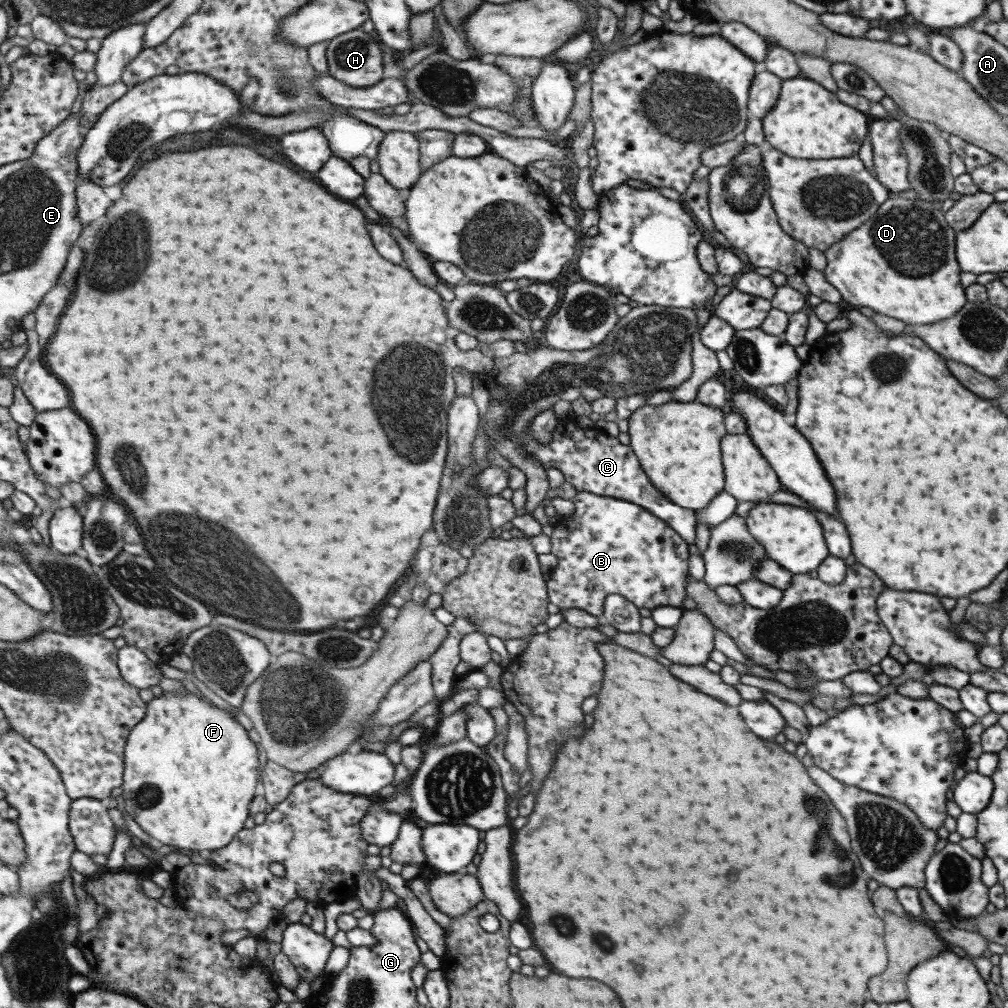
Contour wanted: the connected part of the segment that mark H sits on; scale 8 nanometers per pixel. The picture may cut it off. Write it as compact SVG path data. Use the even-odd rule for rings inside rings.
M362 28L328 43L329 74L355 88L367 88L383 80L383 50Z

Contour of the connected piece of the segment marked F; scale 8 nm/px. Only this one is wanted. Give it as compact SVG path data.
M187 691L186 693L165 693L160 697L154 697L148 702L148 714L139 723L136 724L129 735L128 743L126 744L125 755L126 769L124 772L124 786L122 787L123 797L121 802L125 811L133 816L139 822L139 826L143 830L147 830L153 838L161 840L163 844L171 844L171 846L179 846L179 848L189 848L189 850L200 851L204 854L210 851L216 851L225 848L229 843L236 839L245 828L245 822L249 818L250 807L252 806L253 799L261 792L259 784L259 750L257 750L257 743L249 738L249 731L243 728L243 724L237 720L236 717L231 716L228 710L217 708L209 699L205 700Z

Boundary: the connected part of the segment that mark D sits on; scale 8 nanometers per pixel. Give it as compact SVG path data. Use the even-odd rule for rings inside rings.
M889 194L877 212L841 240L824 250L825 280L840 294L840 300L854 308L867 306L874 312L901 320L906 325L933 324L953 316L965 304L964 288L959 283L959 267L954 253L956 232L933 202L903 199Z

